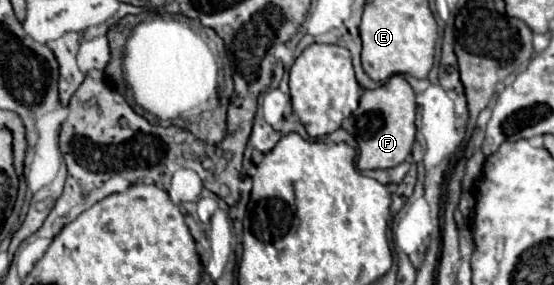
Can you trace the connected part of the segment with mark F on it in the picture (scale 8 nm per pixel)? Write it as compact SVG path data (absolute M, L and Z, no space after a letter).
M391 76L383 86L375 90L365 90L359 98L359 108L355 112L355 140L359 146L357 168L393 168L411 154L415 142L415 92L403 76Z

